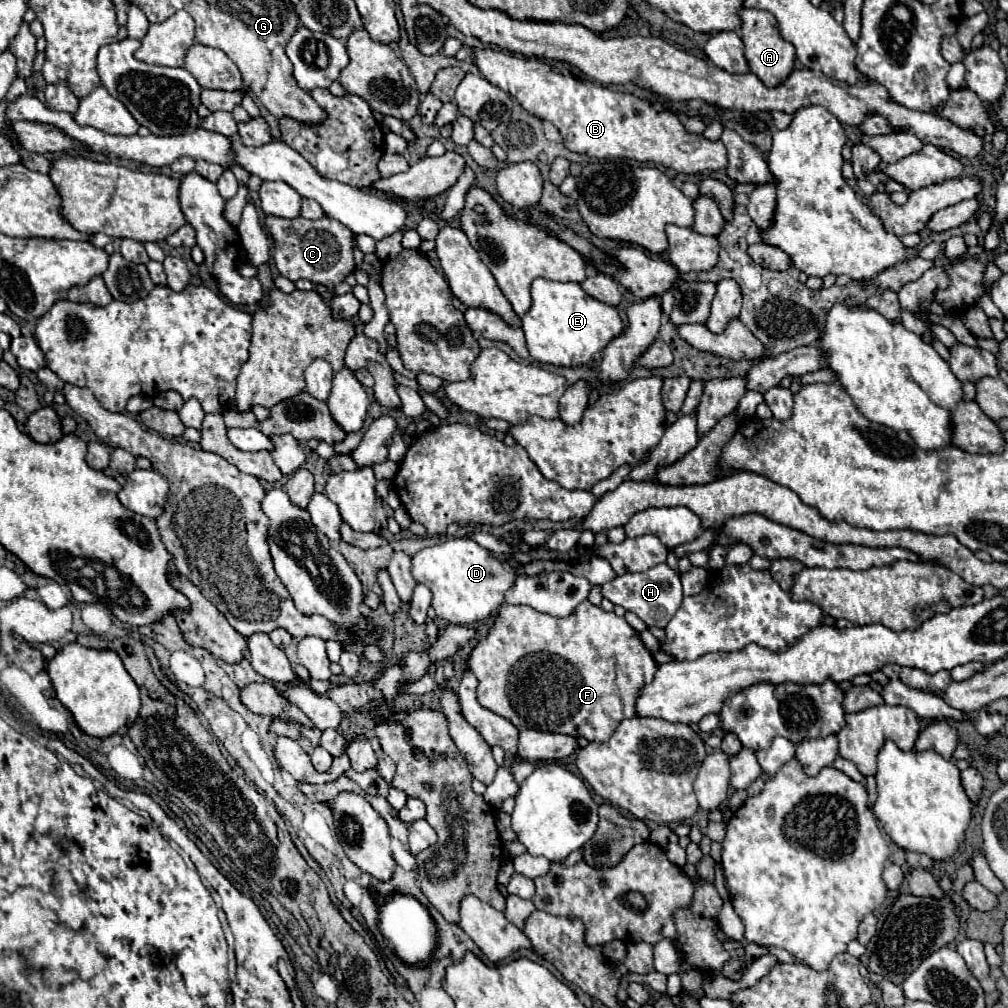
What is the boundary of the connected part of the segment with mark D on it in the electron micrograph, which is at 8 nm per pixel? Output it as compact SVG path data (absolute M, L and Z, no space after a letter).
M449 538L447 542L419 550L411 560L413 578L433 592L431 606L437 618L451 624L471 624L487 618L503 604L505 590L515 582L515 574L511 574L503 562L495 562L489 550L471 538Z

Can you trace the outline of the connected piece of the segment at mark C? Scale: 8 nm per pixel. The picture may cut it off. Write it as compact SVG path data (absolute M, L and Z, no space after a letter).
M267 216L265 226L275 242L275 266L281 276L289 280L311 280L327 286L333 290L339 282L345 280L347 274L351 274L357 266L353 260L353 232L349 232L341 222L335 222L333 218L317 218L317 220L307 220L307 218L279 218L279 216Z

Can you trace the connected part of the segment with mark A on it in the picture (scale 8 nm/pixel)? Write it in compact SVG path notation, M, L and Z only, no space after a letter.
M741 8L739 18L743 22L741 24L741 38L743 38L743 44L745 44L745 58L747 58L749 70L769 88L781 84L789 76L789 72L793 70L793 62L795 62L793 44L789 44L781 38L779 28L777 28L777 20L767 10Z

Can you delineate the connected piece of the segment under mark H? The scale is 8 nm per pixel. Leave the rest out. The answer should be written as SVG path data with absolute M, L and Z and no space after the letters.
M657 564L651 570L637 572L637 574L623 574L615 580L603 584L603 596L609 598L613 604L623 606L625 610L637 614L649 628L665 628L667 622L673 618L675 610L683 600L679 574L675 574L667 564Z

